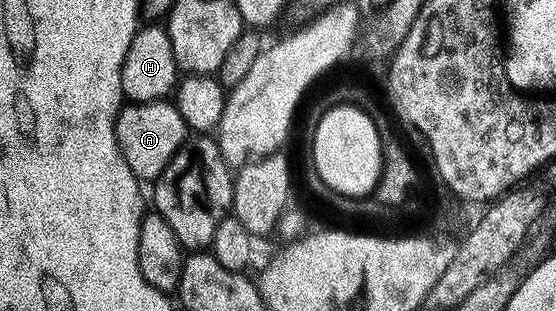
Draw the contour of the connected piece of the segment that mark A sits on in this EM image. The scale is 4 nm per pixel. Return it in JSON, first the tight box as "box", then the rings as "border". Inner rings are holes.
{"box":[116,99,189,182],"border":[[[167,99],[145,104],[125,103],[116,116],[116,144],[120,147],[126,166],[141,182],[155,182],[166,170],[174,154],[184,144],[189,128],[182,122],[175,103]]]}

